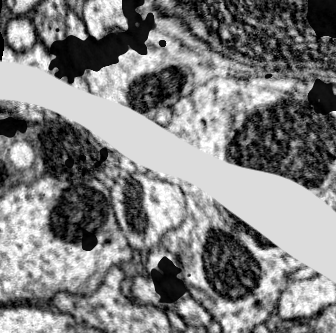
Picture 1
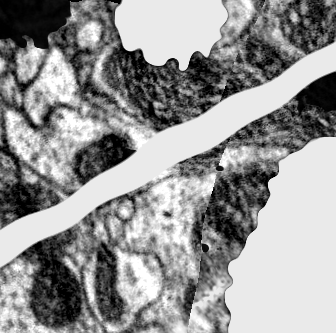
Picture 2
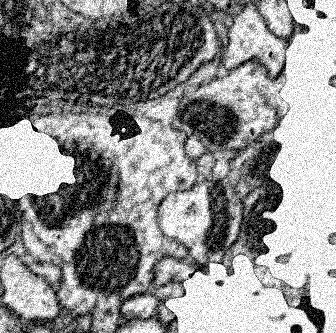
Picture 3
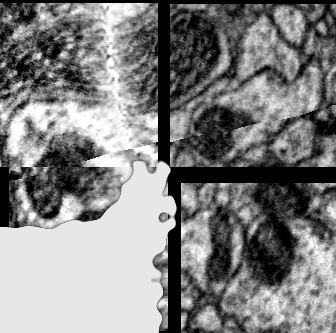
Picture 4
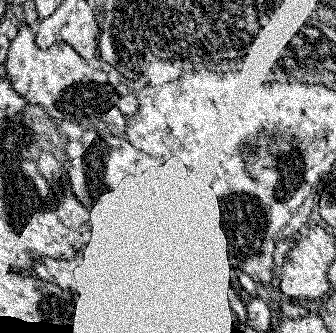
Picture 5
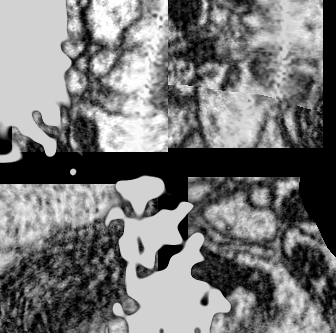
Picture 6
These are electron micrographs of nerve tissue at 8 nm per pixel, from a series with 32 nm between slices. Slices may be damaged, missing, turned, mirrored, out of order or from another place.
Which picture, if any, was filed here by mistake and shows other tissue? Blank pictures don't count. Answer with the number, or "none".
none

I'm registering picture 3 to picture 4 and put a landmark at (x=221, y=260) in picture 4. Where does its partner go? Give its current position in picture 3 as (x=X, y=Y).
(x=220, y=231)

